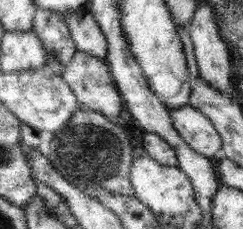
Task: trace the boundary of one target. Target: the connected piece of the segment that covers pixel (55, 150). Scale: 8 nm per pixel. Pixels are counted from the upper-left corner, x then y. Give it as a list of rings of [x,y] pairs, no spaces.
[[[77,110],[56,133],[42,154],[70,183],[83,188],[107,188],[124,196],[133,196],[130,169],[133,165],[132,144],[120,124],[112,123],[96,111]]]

